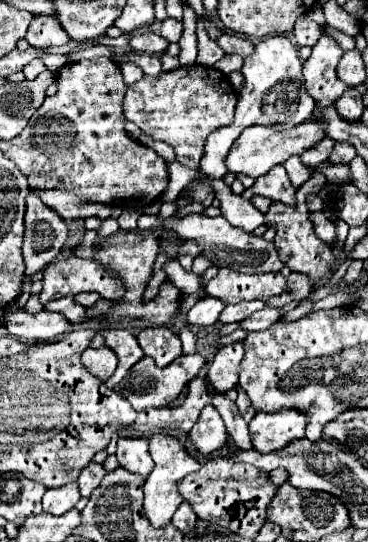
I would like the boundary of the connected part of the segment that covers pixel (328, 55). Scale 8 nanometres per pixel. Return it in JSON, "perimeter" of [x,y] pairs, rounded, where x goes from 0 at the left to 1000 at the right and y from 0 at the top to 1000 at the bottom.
{"perimeter":[[[875,65],[859,87],[848,90],[848,101],[837,113],[826,113],[826,161],[837,175],[880,201],[908,194],[940,164],[951,164],[940,153],[929,153],[913,142],[913,116],[924,113],[924,101],[935,94],[891,72],[891,65]]]}

